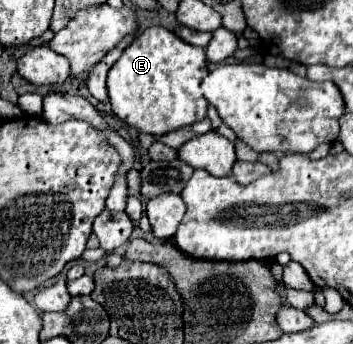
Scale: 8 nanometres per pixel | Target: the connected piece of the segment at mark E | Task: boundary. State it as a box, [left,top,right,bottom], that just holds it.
[107,26,209,136]

